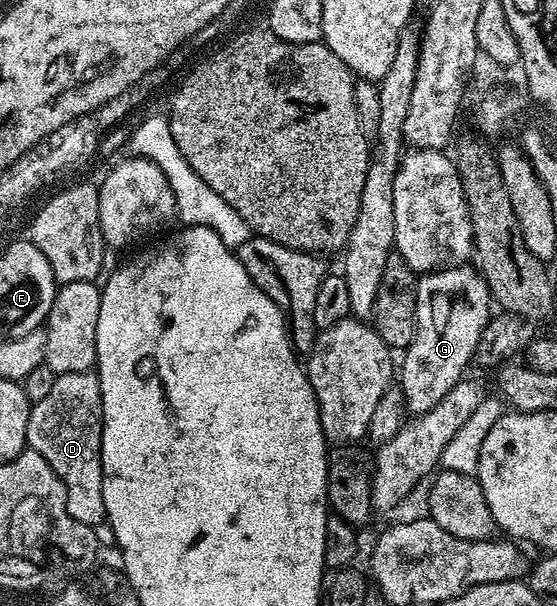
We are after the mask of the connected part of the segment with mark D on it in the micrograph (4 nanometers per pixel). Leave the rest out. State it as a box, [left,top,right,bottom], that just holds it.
[27,371,106,526]

